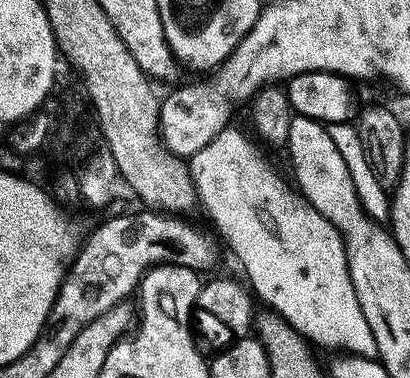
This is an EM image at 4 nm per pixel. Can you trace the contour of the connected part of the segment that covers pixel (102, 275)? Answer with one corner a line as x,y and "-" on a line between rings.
149,209
139,212
139,215
122,215
119,219
108,220
91,233
90,240
81,244
59,289
58,300
42,336
30,351
31,360
64,361
64,353
72,349
76,337
80,337
80,333
84,333
84,329
94,324
97,318
127,302
129,295
133,296
141,288
143,277
155,267
173,265
205,273
217,265
219,240
213,234
208,235
177,215

